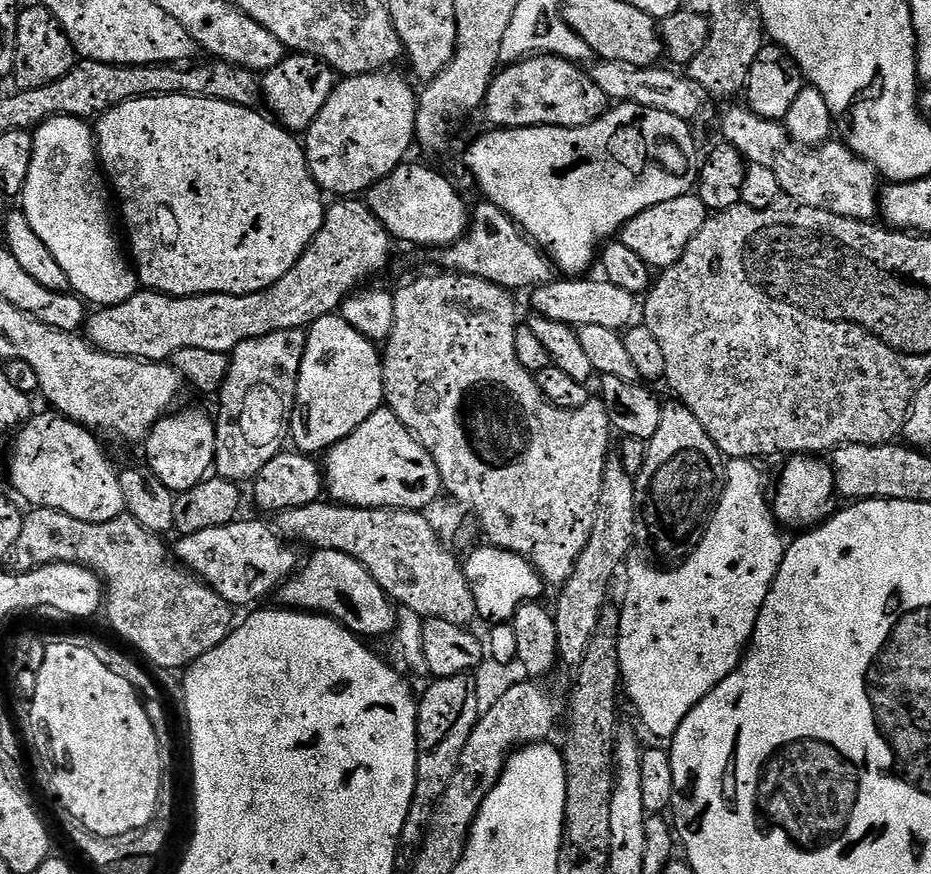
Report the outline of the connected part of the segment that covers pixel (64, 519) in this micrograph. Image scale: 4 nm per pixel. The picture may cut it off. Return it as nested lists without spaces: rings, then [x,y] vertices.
[[[32,508],[12,547],[10,564],[18,572],[47,564],[81,564],[95,572],[108,587],[106,612],[108,608],[113,630],[133,644],[149,665],[184,670],[228,637],[234,627],[234,608],[177,562],[164,540],[163,535],[147,532],[127,514],[110,522],[82,522],[58,510]]]

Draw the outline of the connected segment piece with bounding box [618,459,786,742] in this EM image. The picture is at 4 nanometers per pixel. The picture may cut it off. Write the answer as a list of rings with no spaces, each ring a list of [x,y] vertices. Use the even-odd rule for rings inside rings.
[[[729,459],[727,461],[724,492],[720,495],[716,510],[712,513],[711,520],[707,523],[706,534],[702,538],[700,545],[683,562],[669,567],[672,568],[669,572],[659,572],[658,569],[651,568],[650,565],[643,564],[640,560],[634,561],[635,559],[627,565],[627,568],[629,567],[628,589],[624,592],[624,604],[622,603],[620,608],[620,641],[618,642],[620,678],[623,691],[626,696],[632,699],[632,704],[636,707],[636,712],[640,715],[641,722],[648,727],[650,735],[664,740],[660,742],[671,741],[672,736],[678,730],[678,726],[682,726],[682,718],[686,718],[686,714],[690,714],[690,710],[694,706],[698,706],[698,702],[702,702],[702,698],[706,698],[706,694],[710,694],[710,690],[714,690],[714,686],[718,686],[718,682],[722,682],[722,678],[729,676],[738,667],[740,659],[743,658],[747,646],[752,640],[752,635],[758,622],[758,614],[762,610],[762,602],[766,602],[766,594],[770,594],[770,586],[782,566],[786,540],[780,537],[782,528],[774,515],[769,493],[768,496],[764,493],[764,476],[754,465],[755,463],[752,460]]]

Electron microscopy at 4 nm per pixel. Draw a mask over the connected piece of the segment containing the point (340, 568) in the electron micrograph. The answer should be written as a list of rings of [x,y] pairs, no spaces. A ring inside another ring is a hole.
[[[321,548],[311,553],[308,561],[301,563],[296,571],[280,585],[279,603],[285,608],[302,612],[319,612],[331,616],[342,626],[346,626],[361,638],[368,636],[391,637],[396,630],[398,608],[388,595],[374,582],[370,570],[350,558],[342,550]]]

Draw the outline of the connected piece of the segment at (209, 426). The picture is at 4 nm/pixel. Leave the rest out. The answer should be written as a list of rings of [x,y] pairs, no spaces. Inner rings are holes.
[[[184,408],[161,416],[150,434],[142,441],[148,455],[147,467],[171,492],[177,494],[194,490],[213,471],[216,463],[216,421],[204,408]],[[209,471],[209,472],[208,472]]]

